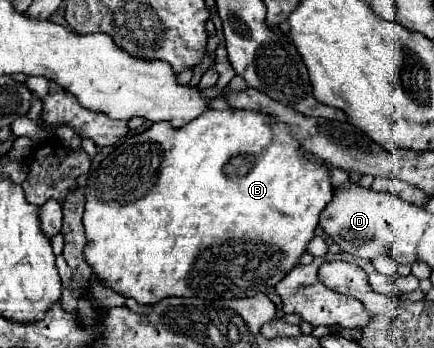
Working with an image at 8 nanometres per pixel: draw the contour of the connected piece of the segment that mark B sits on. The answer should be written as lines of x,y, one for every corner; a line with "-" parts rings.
208,109
194,121
174,127
170,121
158,121
140,135
128,135
116,145
116,149
88,173
88,185
84,189
86,209
84,209
84,229
88,245
84,247
84,257
92,267
92,273
102,279
108,287
124,297
132,297
142,305
152,305
162,297
202,297
202,299
234,299
252,297
266,293
278,281
286,277
288,271
300,261
314,231
320,221
320,213
330,203
334,187
330,183
330,167
326,163
316,163
308,157
302,143
292,135
290,125
268,117
266,113
252,109

